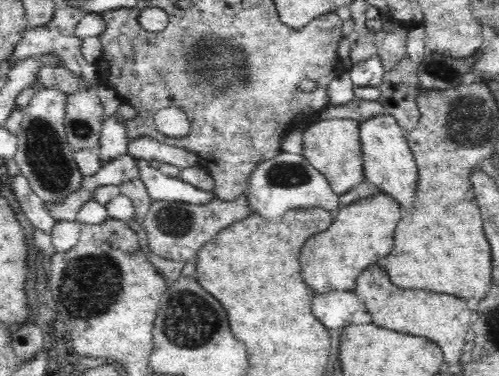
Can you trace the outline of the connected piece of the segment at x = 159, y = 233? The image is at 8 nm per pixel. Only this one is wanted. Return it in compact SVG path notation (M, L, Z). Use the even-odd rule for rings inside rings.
M246 193L233 200L225 201L217 198L202 205L154 200L145 218L142 219L141 228L145 229L150 254L177 262L187 262L195 260L201 247L220 230L247 218L252 212L252 203L249 202Z

